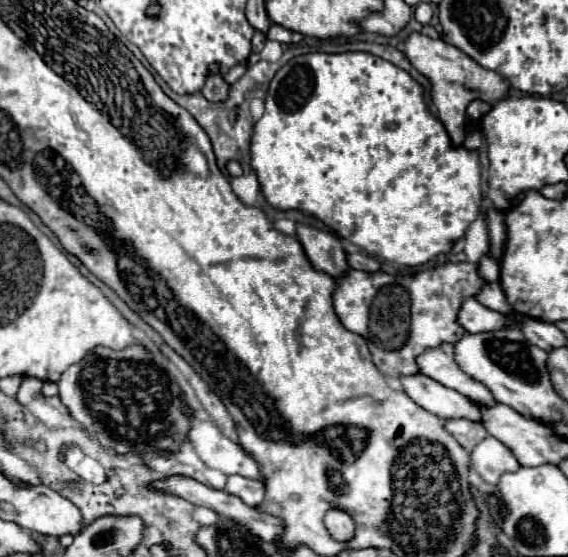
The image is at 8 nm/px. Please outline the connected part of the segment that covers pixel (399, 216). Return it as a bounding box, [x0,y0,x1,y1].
[249,52,481,266]

